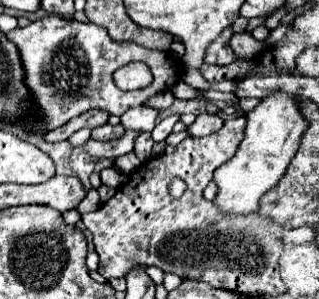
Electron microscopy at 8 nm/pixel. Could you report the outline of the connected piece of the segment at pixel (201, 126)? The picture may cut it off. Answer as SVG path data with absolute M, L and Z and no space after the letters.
M200 114L192 126L188 126L190 136L208 136L218 132L224 126L224 120L218 114Z

